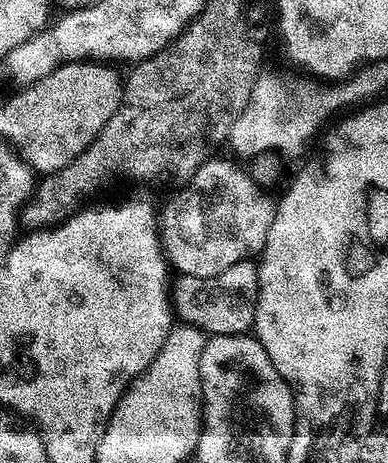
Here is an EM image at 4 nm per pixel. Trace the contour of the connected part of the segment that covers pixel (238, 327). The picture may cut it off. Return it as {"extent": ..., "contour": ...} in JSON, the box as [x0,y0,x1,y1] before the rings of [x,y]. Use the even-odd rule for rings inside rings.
{"extent":[169,260,258,337],"contour":[[[253,260],[233,263],[232,267],[211,278],[186,274],[175,276],[169,291],[173,316],[183,325],[191,325],[216,337],[246,335],[254,328],[258,302],[258,267]]]}

